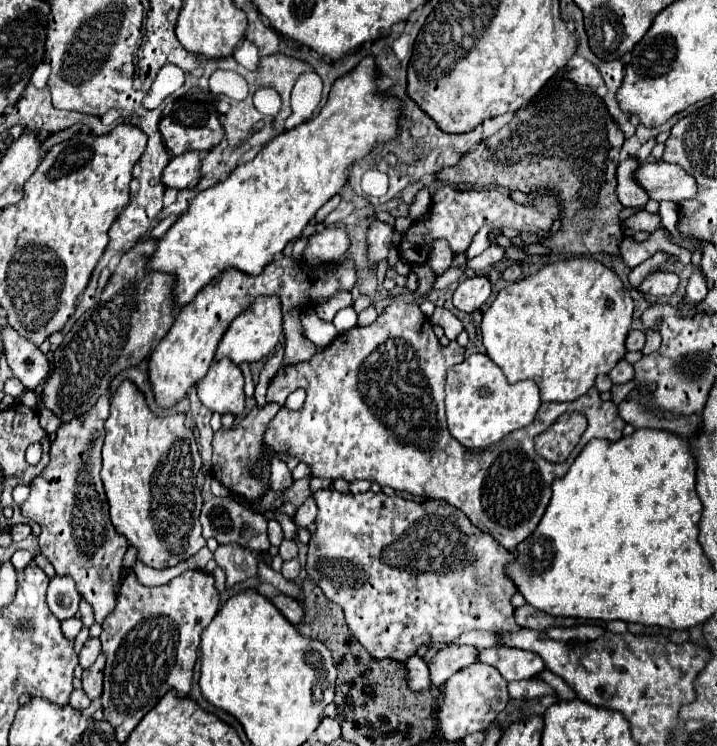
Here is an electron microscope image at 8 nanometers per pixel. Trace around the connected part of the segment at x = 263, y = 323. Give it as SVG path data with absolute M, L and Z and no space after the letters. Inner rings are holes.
M278 295L256 297L254 303L230 323L228 331L224 333L224 337L218 345L218 353L214 359L230 357L236 365L240 365L242 361L246 361L246 363L260 361L262 357L268 357L274 351L274 347L280 341L280 335L282 335L282 303L280 303L280 297Z

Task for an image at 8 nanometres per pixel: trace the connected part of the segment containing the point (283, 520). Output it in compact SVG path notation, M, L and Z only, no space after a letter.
M276 510L275 519L280 523L285 539L293 540L298 531L297 526L294 524L293 518Z

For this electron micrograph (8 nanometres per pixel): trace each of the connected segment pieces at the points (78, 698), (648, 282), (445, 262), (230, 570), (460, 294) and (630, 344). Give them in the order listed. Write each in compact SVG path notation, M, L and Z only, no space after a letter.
M80 689L80 691L74 691L74 693L70 695L70 705L72 705L74 709L82 711L82 709L86 709L86 707L90 705L90 699L88 699L86 693Z
M652 271L638 287L636 291L644 295L656 295L656 297L670 297L678 289L678 275L670 271Z
M446 239L434 241L432 253L430 253L430 257L428 257L430 269L432 269L436 275L442 275L442 273L452 265L452 259L454 259L454 255L452 255L452 251L450 251L450 247L448 247L448 241L446 241Z
M220 545L214 551L214 561L226 573L226 587L232 587L258 573L256 553L250 553L240 545Z
M476 275L458 285L458 289L454 291L454 307L460 311L466 311L466 313L472 313L486 303L490 293L492 293L492 289L490 289L488 277Z
M630 331L626 339L626 351L642 351L646 343L646 333L644 331Z

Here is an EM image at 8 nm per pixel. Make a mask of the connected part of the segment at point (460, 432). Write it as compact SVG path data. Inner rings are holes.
M474 353L462 363L448 369L446 375L446 421L450 435L468 449L484 449L498 443L510 431L526 427L538 411L538 387L534 381L518 381L510 385L502 369L486 355Z

